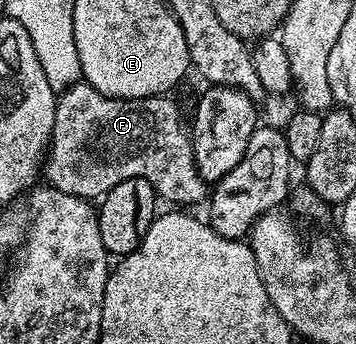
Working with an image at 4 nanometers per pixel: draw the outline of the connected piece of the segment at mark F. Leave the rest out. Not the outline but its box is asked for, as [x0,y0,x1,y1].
[44,83,208,207]

